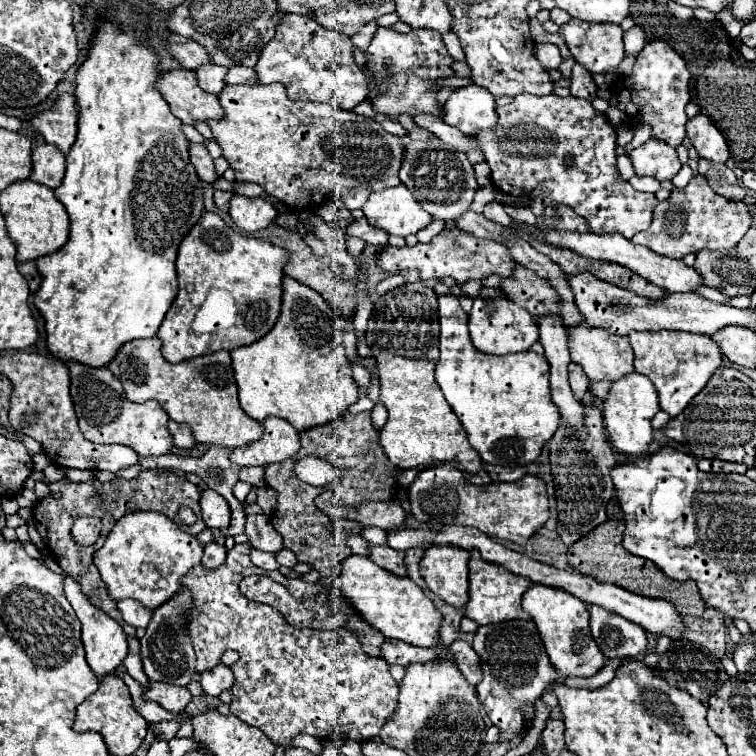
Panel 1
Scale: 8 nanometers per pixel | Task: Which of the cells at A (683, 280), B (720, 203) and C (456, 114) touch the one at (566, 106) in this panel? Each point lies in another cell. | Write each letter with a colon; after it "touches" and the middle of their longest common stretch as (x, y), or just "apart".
A: touches (611, 232)
B: touches (650, 222)
C: touches (489, 127)

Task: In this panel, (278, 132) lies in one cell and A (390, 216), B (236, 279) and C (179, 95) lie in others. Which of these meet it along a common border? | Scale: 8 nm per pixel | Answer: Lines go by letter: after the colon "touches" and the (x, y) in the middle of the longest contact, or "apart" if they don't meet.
A: touches (386, 188)
B: apart
C: touches (221, 108)

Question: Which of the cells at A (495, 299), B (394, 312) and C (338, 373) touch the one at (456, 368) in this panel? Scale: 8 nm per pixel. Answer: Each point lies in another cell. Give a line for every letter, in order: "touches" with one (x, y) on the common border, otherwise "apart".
A: touches (484, 351)
B: touches (442, 390)
C: apart

